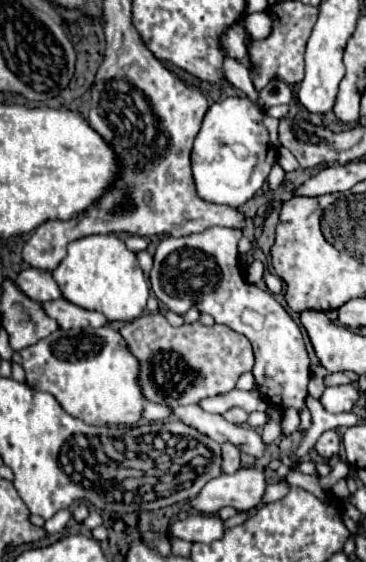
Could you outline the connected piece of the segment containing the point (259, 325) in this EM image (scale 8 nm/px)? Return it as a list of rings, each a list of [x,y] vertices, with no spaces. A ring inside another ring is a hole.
[[[207,228],[199,234],[183,236],[183,238],[165,238],[159,242],[155,250],[155,262],[153,270],[149,274],[151,288],[155,296],[173,312],[185,314],[189,308],[197,308],[199,312],[207,312],[215,318],[217,324],[225,324],[231,330],[243,334],[249,338],[253,344],[253,354],[255,354],[255,366],[253,366],[253,376],[255,376],[255,390],[263,394],[271,406],[277,406],[281,410],[293,406],[297,410],[305,408],[305,396],[307,396],[307,384],[311,380],[311,360],[303,342],[303,334],[295,320],[287,314],[287,310],[275,300],[275,296],[269,290],[261,290],[253,284],[247,284],[241,276],[241,270],[237,268],[239,262],[239,252],[237,252],[237,242],[243,234],[233,228]]]

